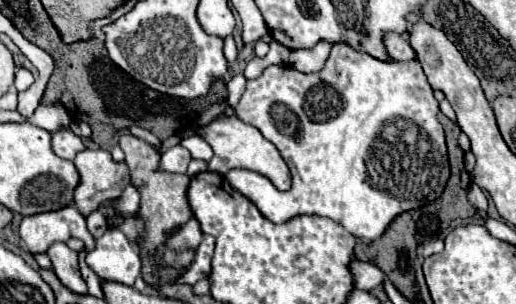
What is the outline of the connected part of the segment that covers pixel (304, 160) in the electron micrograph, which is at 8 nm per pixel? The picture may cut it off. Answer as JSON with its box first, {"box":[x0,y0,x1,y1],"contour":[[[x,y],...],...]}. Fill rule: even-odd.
{"box":[226,33,450,243],"contour":[[[390,33],[382,41],[386,53],[392,57],[390,63],[382,63],[372,55],[354,51],[352,47],[346,47],[346,43],[334,43],[322,71],[300,73],[290,65],[270,65],[258,79],[246,83],[236,115],[244,123],[254,125],[278,147],[282,159],[290,167],[292,187],[290,191],[276,191],[268,177],[253,171],[248,177],[248,171],[244,169],[228,171],[226,179],[272,223],[284,223],[294,215],[322,215],[338,221],[346,231],[368,243],[378,239],[396,215],[424,207],[442,195],[450,169],[444,129],[436,119],[440,111],[438,101],[432,95],[432,87],[408,39],[398,33]],[[398,119],[412,121],[416,125],[396,125]]]}

